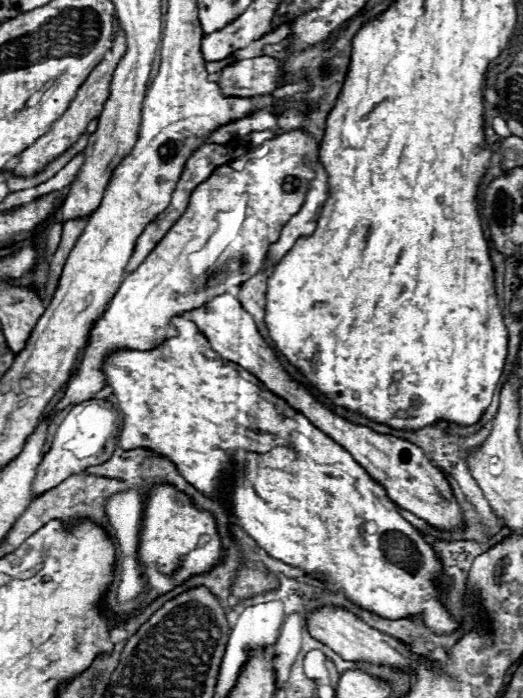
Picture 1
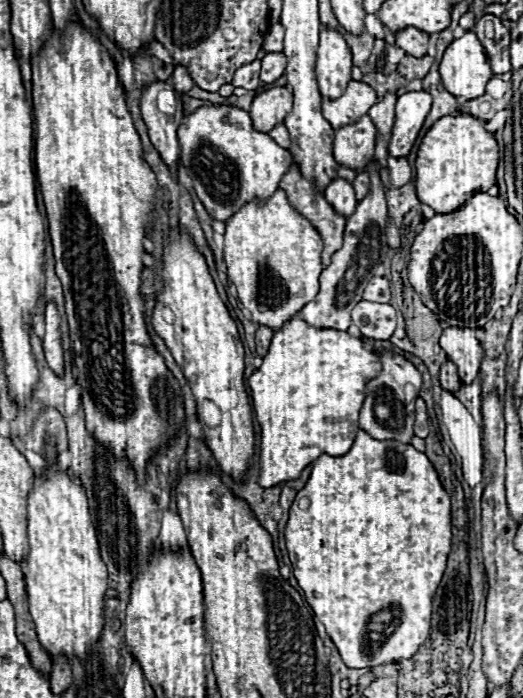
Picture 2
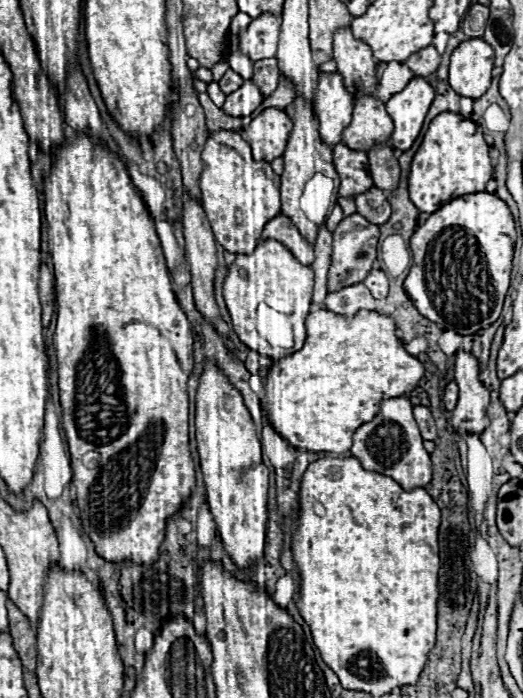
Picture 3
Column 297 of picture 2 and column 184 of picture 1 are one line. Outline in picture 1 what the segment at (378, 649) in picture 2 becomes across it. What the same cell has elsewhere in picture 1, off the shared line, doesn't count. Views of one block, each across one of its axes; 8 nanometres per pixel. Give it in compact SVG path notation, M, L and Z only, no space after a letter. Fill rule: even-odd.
M156 486L150 490L144 516L144 532L140 534L140 562L146 566L148 578L146 602L162 592L172 590L176 582L182 582L192 574L206 572L222 558L220 536L216 532L212 514L200 512L190 504L188 496L174 490L172 486ZM176 498L184 498L184 504L178 504Z

